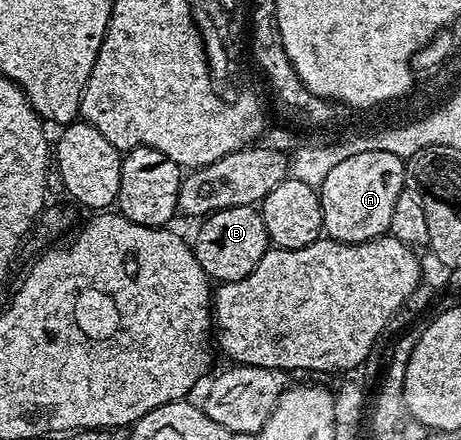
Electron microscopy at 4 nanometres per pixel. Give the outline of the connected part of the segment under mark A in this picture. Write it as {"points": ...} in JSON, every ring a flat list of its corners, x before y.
{"points":[[361,153,344,159,339,166,332,167,319,187,321,198,321,227,324,235,330,240,338,240,340,244,358,244,384,236,391,226,391,214,395,210,395,202,399,194,407,187,407,164,404,159,391,153]]}

